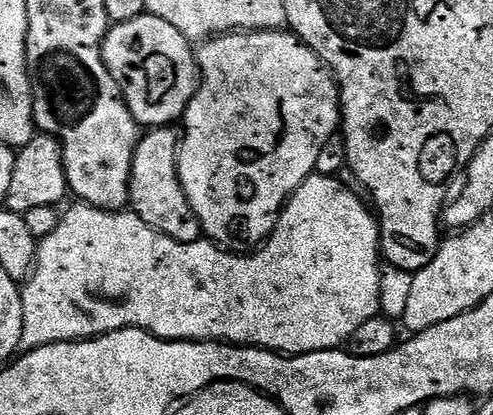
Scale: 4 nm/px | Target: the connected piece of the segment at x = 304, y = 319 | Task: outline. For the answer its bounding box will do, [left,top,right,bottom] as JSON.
[21,165,384,356]

